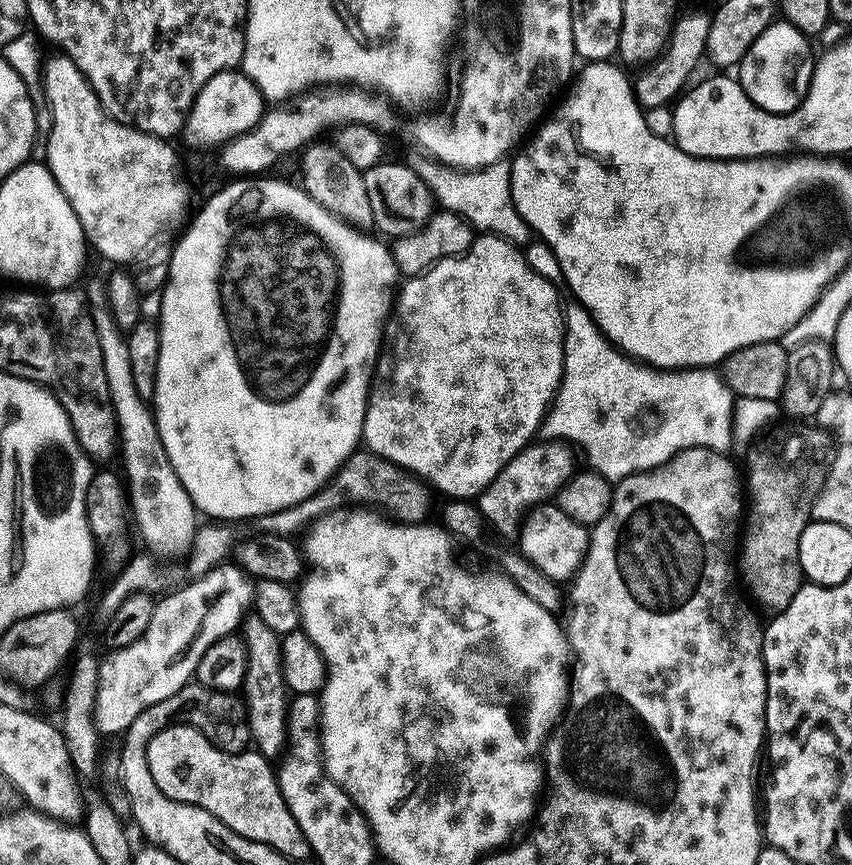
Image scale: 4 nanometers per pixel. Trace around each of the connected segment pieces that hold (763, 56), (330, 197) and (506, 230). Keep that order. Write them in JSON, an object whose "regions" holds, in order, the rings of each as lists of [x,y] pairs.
{"regions":[[[[787,22],[769,24],[766,34],[752,43],[751,52],[744,55],[742,69],[746,75],[752,76],[754,83],[760,85],[752,94],[757,106],[767,112],[783,114],[791,112],[804,99],[814,67],[814,52],[812,56],[812,48],[808,44],[811,44],[809,37]]],[[[318,143],[308,144],[299,157],[300,168],[304,171],[304,191],[310,198],[314,198],[314,202],[318,202],[318,206],[322,206],[344,223],[357,230],[371,229],[374,225],[374,214],[370,210],[370,197],[366,194],[363,171],[356,168],[350,158],[337,151],[335,145]]],[[[501,162],[489,168],[475,170],[461,170],[432,164],[426,165],[424,170],[422,168],[422,177],[432,191],[435,203],[441,209],[456,212],[464,217],[473,229],[481,233],[501,236],[503,240],[517,246],[529,243],[528,224],[512,204],[512,181],[507,163]]]]}

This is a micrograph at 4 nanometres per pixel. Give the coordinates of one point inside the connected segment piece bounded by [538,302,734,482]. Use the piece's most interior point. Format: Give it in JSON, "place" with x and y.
{"place":[595,405]}

